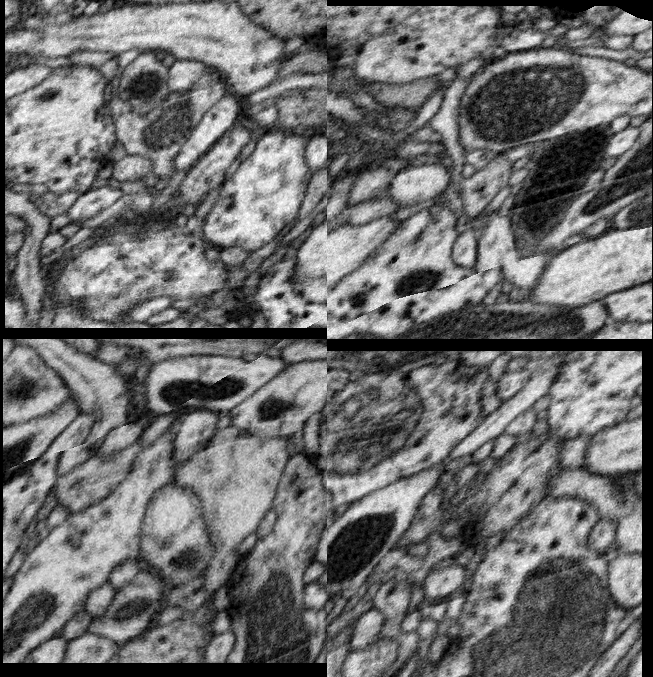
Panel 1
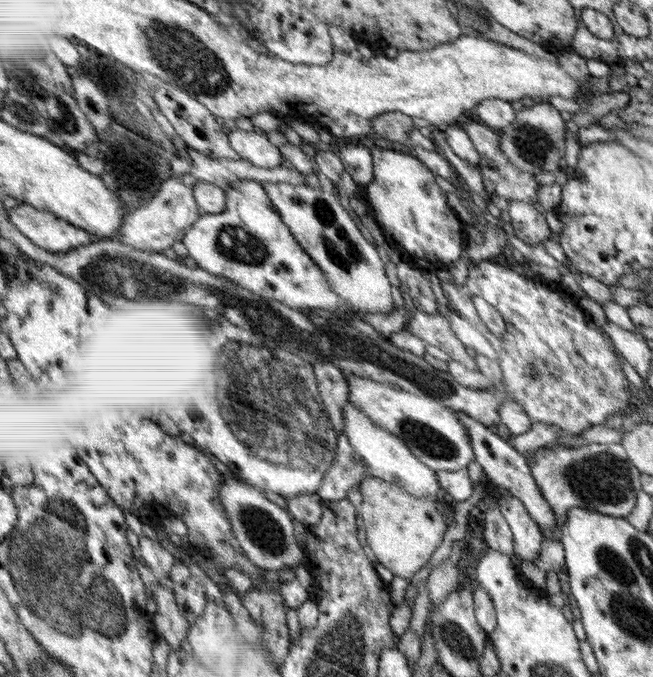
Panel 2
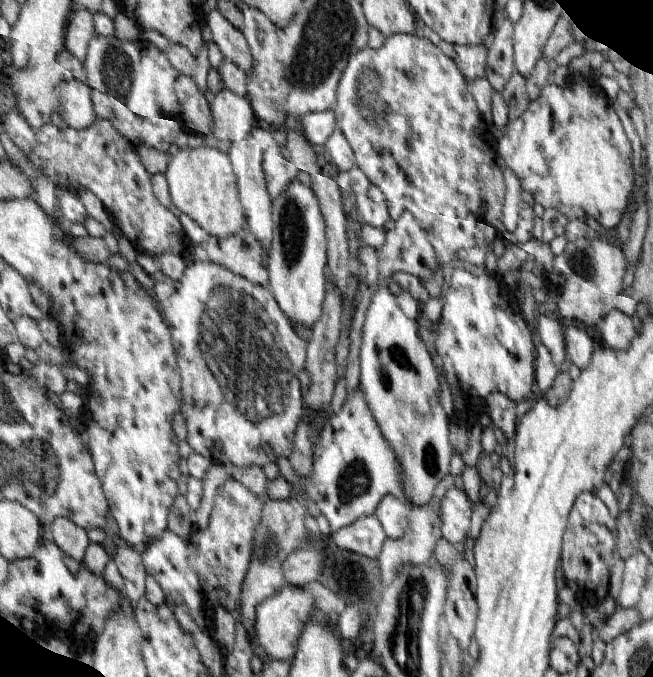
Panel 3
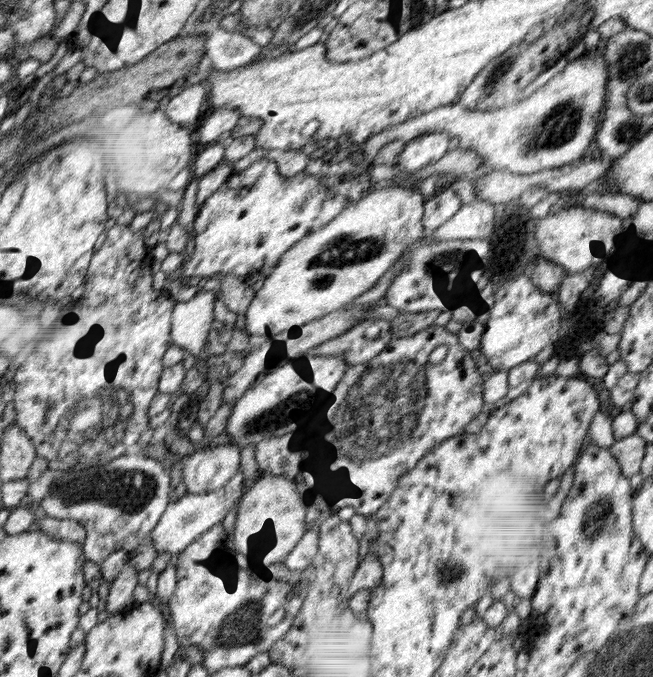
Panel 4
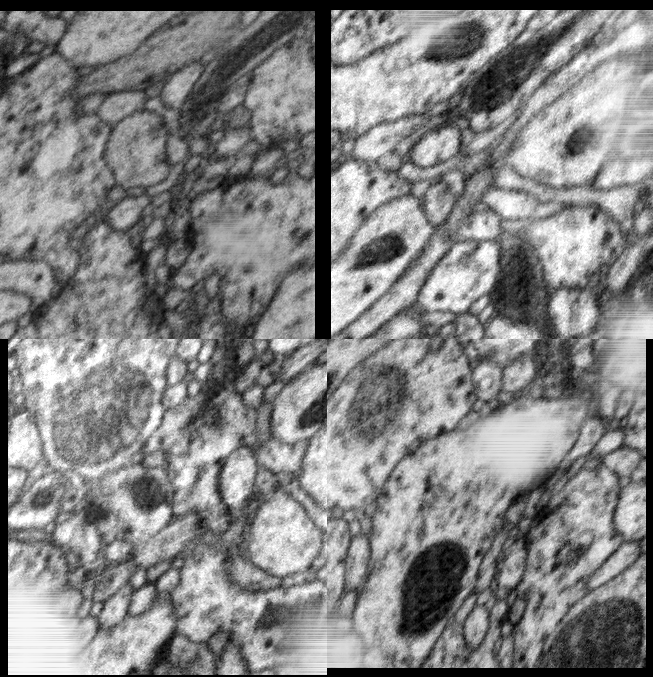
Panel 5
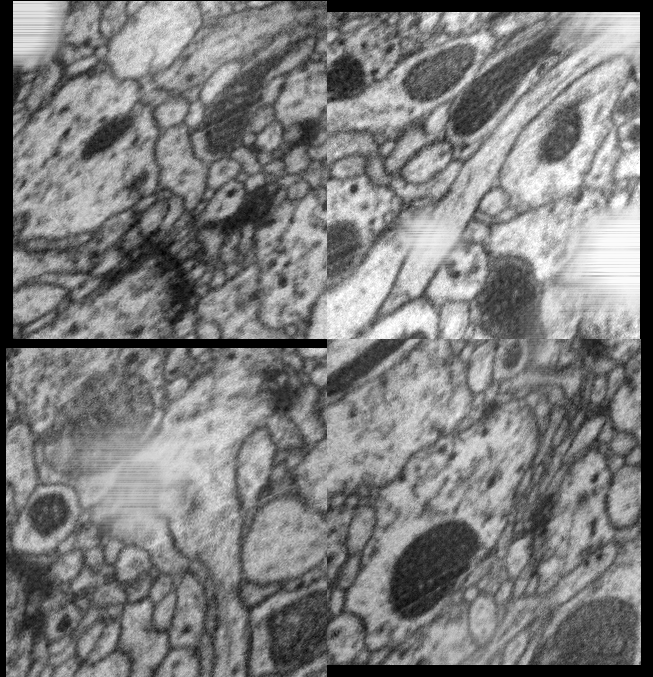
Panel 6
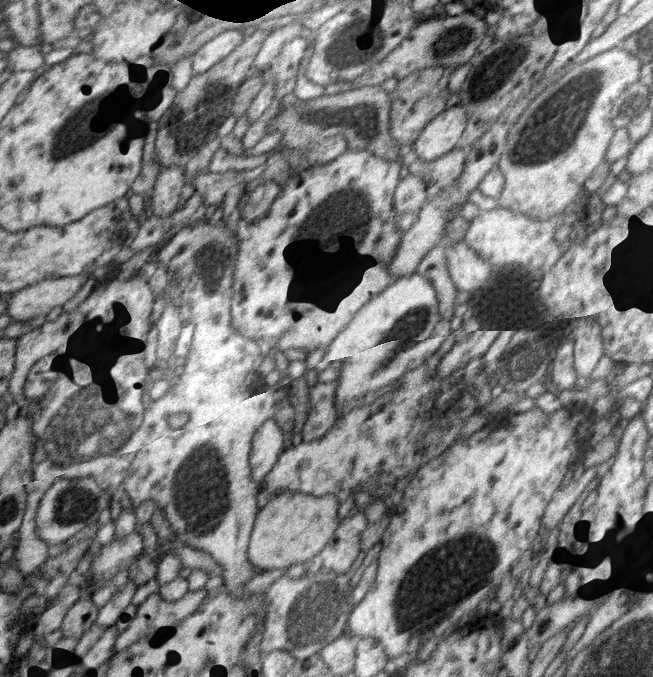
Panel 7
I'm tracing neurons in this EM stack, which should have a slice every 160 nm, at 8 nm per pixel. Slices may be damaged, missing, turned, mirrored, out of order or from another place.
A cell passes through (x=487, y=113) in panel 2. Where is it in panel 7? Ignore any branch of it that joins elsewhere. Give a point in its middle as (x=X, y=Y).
(x=218, y=50)

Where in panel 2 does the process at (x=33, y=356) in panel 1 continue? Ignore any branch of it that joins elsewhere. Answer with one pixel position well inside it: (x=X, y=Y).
(x=598, y=478)

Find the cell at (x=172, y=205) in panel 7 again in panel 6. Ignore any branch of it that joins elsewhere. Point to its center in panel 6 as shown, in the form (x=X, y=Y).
(x=184, y=173)

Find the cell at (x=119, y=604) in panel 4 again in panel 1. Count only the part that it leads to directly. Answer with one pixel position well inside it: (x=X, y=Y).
(x=100, y=391)

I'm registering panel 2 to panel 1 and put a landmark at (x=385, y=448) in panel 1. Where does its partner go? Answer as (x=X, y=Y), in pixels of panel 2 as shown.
(x=244, y=422)

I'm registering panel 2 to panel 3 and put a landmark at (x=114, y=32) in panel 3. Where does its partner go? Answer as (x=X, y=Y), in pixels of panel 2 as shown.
(x=475, y=658)

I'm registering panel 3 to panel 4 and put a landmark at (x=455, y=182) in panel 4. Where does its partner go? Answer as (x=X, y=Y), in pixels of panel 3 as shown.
(x=409, y=539)

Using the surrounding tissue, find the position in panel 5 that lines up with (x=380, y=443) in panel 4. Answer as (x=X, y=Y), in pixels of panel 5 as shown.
(x=372, y=440)

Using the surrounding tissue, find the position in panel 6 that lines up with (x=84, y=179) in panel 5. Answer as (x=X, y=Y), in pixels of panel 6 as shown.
(x=114, y=184)

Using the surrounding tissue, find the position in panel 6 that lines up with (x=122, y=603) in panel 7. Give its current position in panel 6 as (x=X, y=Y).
(x=114, y=616)

